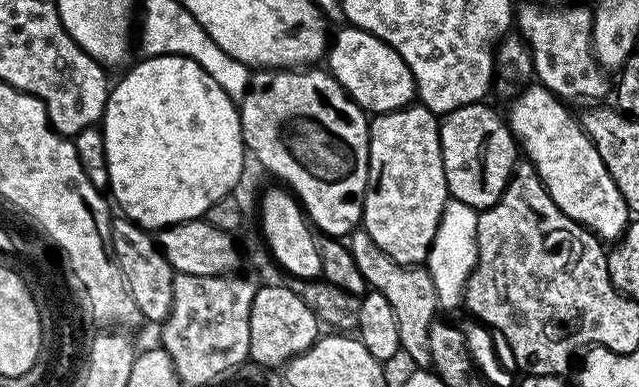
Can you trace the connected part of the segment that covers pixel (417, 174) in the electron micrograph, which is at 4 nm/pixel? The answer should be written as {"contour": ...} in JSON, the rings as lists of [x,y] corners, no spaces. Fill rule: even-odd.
{"contour":[[[420,104],[376,115],[369,123],[369,175],[363,200],[361,226],[377,247],[387,252],[391,260],[404,266],[428,263],[431,244],[441,223],[443,208],[446,202],[450,201],[447,176],[443,172],[440,131],[438,115]]]}

